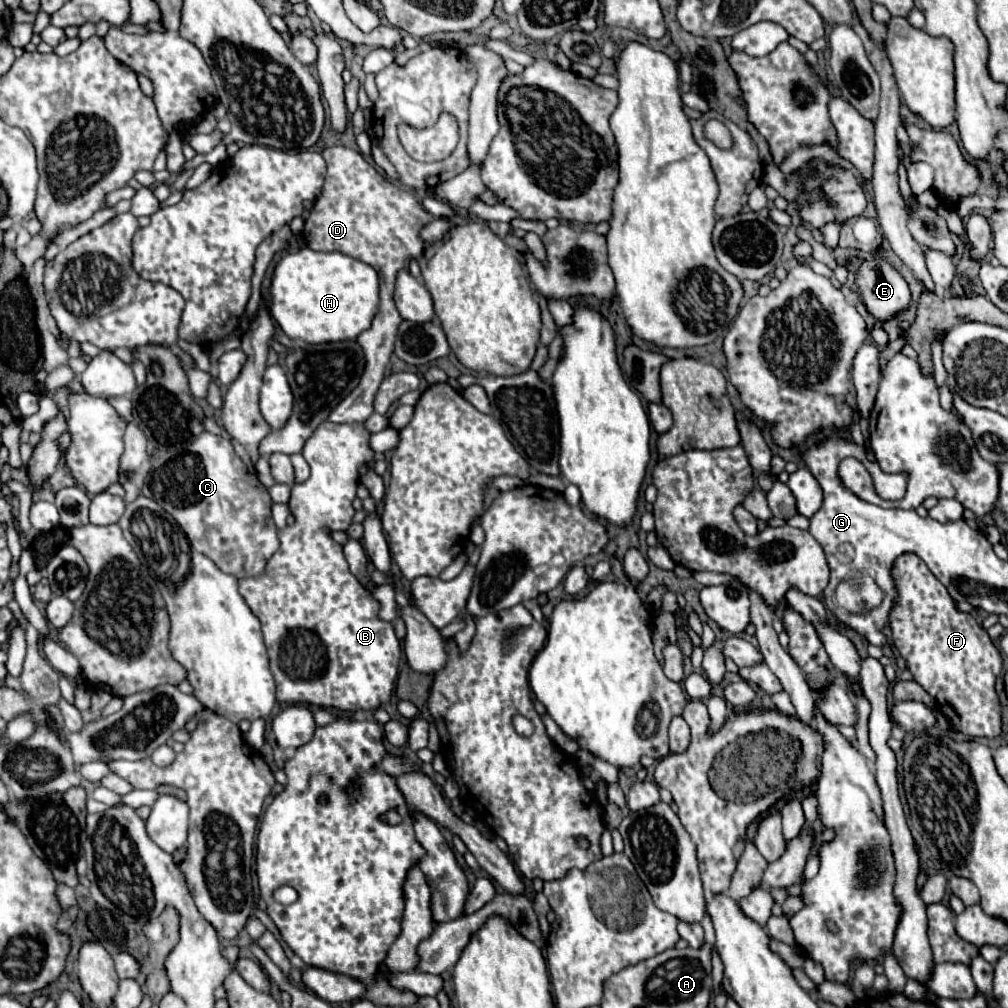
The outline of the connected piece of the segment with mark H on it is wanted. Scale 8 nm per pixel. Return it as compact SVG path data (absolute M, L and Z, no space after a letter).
M304 247L298 253L284 253L280 257L272 275L270 297L272 317L290 339L302 339L306 343L350 341L356 339L358 333L366 331L378 313L378 273L374 267L344 253L320 253Z

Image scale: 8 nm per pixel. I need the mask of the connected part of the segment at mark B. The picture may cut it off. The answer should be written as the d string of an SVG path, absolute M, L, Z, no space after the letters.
M324 421L314 431L314 435L306 441L302 449L302 455L308 461L312 475L306 481L292 485L292 497L288 503L292 515L296 517L296 523L292 527L278 529L280 549L268 559L264 573L238 581L240 595L246 599L248 607L262 623L278 701L358 711L380 709L392 697L400 661L400 641L394 635L394 627L378 619L378 603L350 573L342 545L338 545L330 537L332 531L346 531L352 523L352 501L360 483L358 467L370 461L374 455L368 445L368 437L370 433L362 427L362 423L338 425Z

